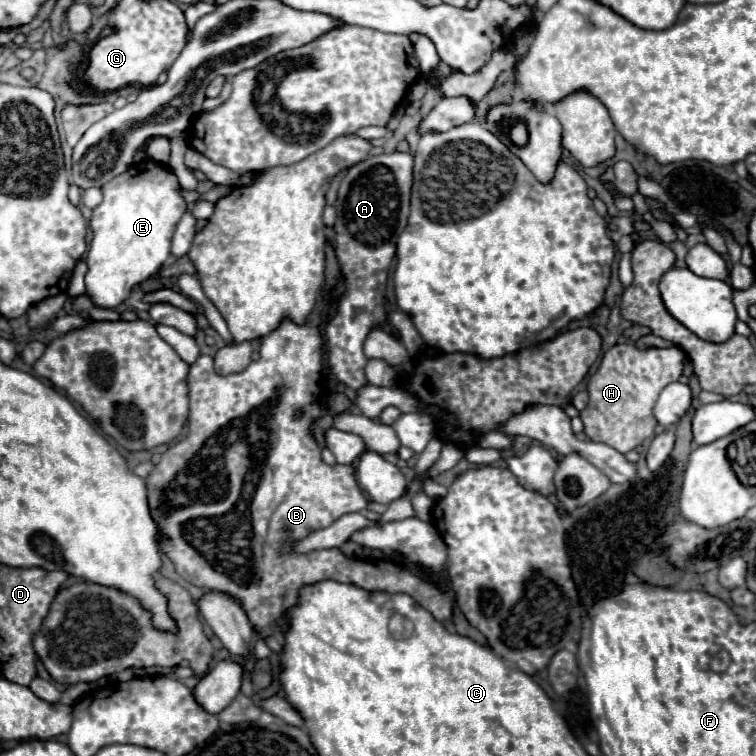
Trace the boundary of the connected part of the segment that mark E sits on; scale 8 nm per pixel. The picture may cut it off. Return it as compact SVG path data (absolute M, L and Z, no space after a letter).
M154 160L132 164L124 174L104 184L102 192L104 192L104 200L100 206L92 210L92 218L90 218L90 228L94 232L94 238L86 254L86 264L88 264L86 294L100 308L116 308L128 298L132 286L140 284L142 280L150 278L162 268L162 264L170 256L170 242L174 230L180 218L184 216L184 212L188 210L188 204L182 198L182 188L176 174L168 166L158 164Z

